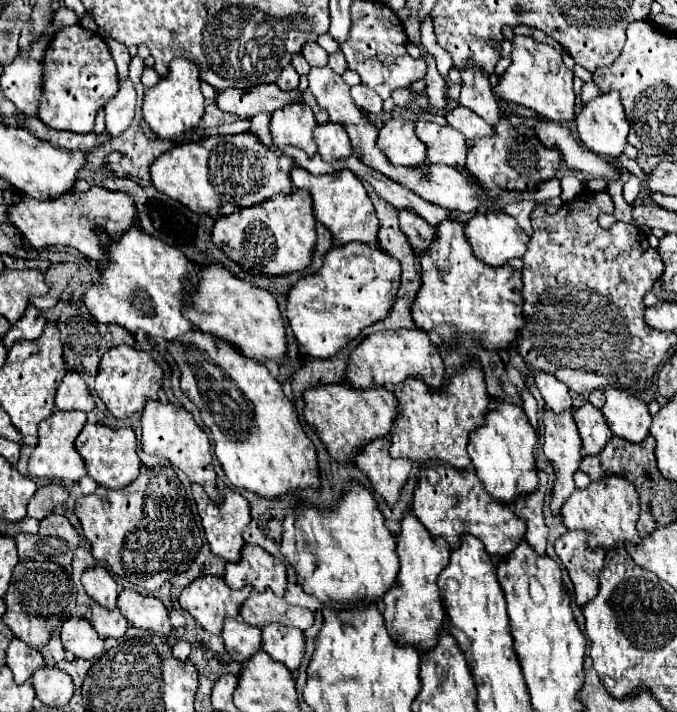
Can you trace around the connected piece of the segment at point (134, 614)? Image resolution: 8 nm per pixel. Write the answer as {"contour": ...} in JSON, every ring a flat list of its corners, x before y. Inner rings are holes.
{"contour":[[117,600,121,614,129,620,131,626,169,636,169,612,161,600]]}

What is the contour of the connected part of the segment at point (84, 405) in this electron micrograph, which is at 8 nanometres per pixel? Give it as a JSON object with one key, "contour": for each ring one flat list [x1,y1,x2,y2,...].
{"contour":[[75,370,67,372,61,386,57,388,55,406,59,410,83,410,83,412,91,412,95,408,93,394,87,388,81,372]]}

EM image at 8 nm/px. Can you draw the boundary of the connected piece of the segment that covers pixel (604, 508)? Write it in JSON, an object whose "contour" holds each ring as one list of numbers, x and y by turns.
{"contour":[[603,476,597,482,591,482,587,488,575,490,569,500,561,508,563,524,569,530,587,530,591,532,589,546,605,546,607,550,619,542,633,542,637,544,641,538,635,530,635,522,639,516,639,496,635,486,625,480,625,476]]}

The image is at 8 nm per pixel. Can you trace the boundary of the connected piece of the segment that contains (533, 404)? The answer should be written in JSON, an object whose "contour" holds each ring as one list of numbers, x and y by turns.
{"contour":[[525,386,525,388,521,390,521,400,523,400,523,408,525,408,525,414,529,416,529,422,531,422,531,424,533,424,533,428,537,430,537,428,539,428,537,400,533,398,533,394,531,394,529,386]]}

